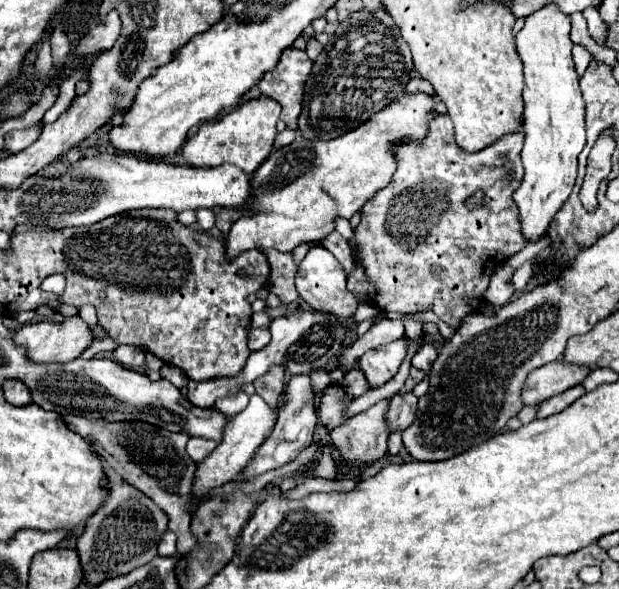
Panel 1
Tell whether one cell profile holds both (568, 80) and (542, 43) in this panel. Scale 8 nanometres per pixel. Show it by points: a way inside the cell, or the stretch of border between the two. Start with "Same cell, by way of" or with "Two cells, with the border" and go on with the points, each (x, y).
Same cell, by way of (557, 54)

